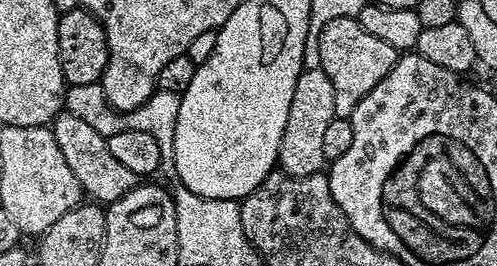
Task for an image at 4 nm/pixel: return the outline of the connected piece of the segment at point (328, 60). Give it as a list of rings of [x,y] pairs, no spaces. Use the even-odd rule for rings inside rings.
[[[341,17],[332,19],[322,28],[322,34],[318,40],[318,64],[328,75],[332,83],[332,92],[336,107],[335,118],[349,119],[356,111],[360,99],[364,99],[392,71],[392,67],[398,62],[399,50],[393,49],[384,39],[376,39],[376,35],[368,35],[364,27],[358,22],[357,17]]]

